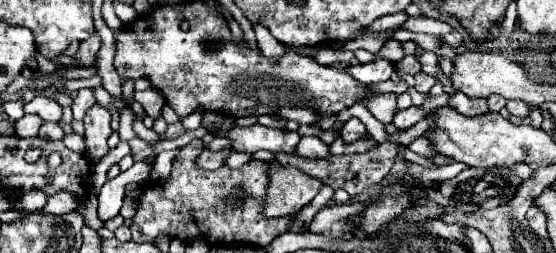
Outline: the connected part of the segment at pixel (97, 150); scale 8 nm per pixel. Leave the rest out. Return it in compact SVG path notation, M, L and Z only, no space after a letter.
M94 104L86 112L84 128L86 128L86 154L92 162L98 162L110 150L106 144L108 136L112 134L110 112L104 106Z

